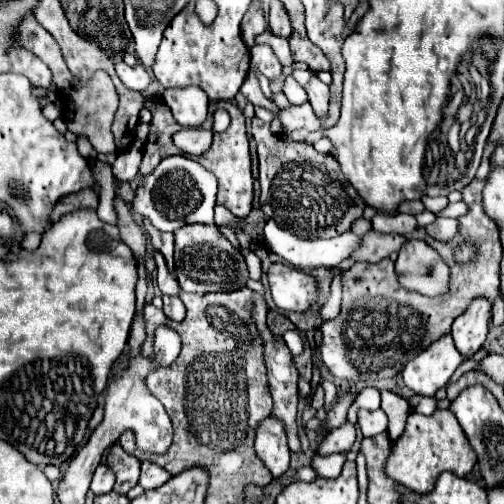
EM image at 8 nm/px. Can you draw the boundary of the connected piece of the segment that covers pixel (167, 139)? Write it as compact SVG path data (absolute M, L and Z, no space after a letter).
M149 98L147 106L153 112L153 120L151 120L149 138L147 138L145 148L143 148L143 162L141 162L141 168L139 168L141 174L153 172L155 166L167 156L173 156L173 154L183 154L185 156L185 152L181 152L173 144L171 136L177 130L181 130L181 126L177 122L173 122L173 116L171 116L169 108L165 106L165 102L161 102L157 98Z

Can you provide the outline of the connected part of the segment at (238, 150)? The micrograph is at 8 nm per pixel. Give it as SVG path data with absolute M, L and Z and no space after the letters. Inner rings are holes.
M211 102L209 104L209 116L203 124L203 128L211 128L213 124L213 112L217 108L225 108L231 116L231 126L221 132L221 134L213 134L213 144L211 148L201 154L201 156L191 156L191 160L199 162L201 166L205 166L207 170L211 170L217 176L219 182L219 192L217 192L217 204L225 206L233 216L237 218L245 218L251 212L251 202L253 202L253 176L251 176L251 156L249 156L249 140L245 134L245 116L243 110L239 106L235 106L233 102Z

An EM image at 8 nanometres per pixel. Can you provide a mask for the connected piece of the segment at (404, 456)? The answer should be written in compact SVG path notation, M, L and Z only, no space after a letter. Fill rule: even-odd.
M435 410L431 416L411 412L403 436L393 444L391 456L387 460L387 474L399 484L415 492L431 492L435 488L437 476L445 470L465 476L477 464L477 454L473 452L463 428L449 410Z

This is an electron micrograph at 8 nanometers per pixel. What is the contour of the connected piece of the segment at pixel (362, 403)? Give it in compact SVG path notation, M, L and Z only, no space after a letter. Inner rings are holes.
M365 388L359 392L359 398L351 405L348 410L347 419L353 425L357 424L356 414L361 409L376 410L380 408L381 395L377 388Z

